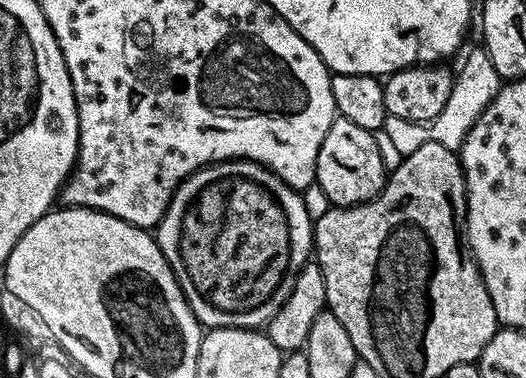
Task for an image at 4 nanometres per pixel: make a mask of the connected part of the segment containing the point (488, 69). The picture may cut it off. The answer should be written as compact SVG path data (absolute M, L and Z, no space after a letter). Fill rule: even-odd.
M476 46L469 50L468 57L465 58L460 72L458 68L455 78L454 90L450 90L450 99L447 100L446 106L442 106L442 114L438 114L438 118L428 121L427 124L413 124L408 130L412 132L401 134L399 153L401 157L409 156L427 140L433 140L453 150L460 149L466 134L474 126L474 122L478 122L482 110L486 110L486 106L490 106L490 102L502 87L498 70L494 70L494 62L490 62L490 54L486 54L483 46Z

